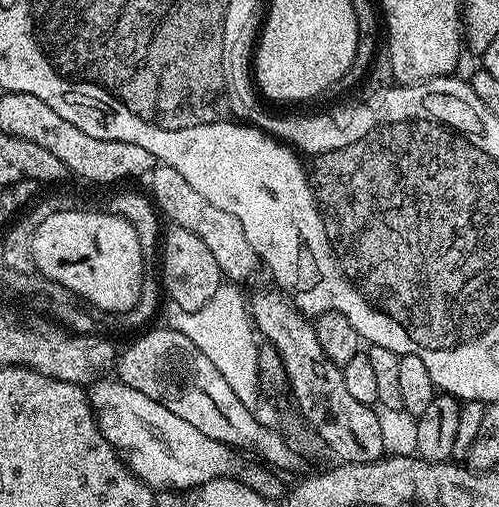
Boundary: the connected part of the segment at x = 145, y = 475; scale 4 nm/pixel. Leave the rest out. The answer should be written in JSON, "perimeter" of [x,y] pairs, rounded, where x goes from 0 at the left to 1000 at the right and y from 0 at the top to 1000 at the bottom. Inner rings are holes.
{"perimeter":[[[206,748],[178,761],[176,781],[208,866],[216,866],[253,919],[303,964],[371,968],[437,941],[475,935],[479,895],[465,890],[463,880],[401,858],[385,834],[369,834],[361,819],[345,819],[337,803],[313,795],[313,787],[297,787],[297,779],[257,763],[246,751]]]}

